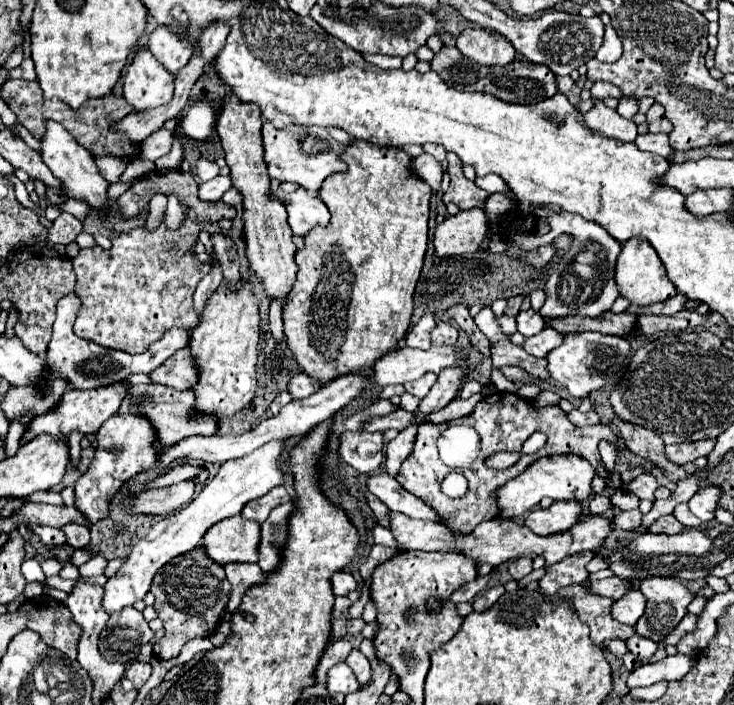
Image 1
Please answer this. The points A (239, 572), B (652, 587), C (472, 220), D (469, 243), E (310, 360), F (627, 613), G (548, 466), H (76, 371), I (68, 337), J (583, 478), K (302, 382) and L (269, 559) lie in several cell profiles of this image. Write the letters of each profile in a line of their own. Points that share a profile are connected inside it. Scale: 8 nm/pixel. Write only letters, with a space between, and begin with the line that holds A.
A
B
C D
E
F
G J
H I
K
L

